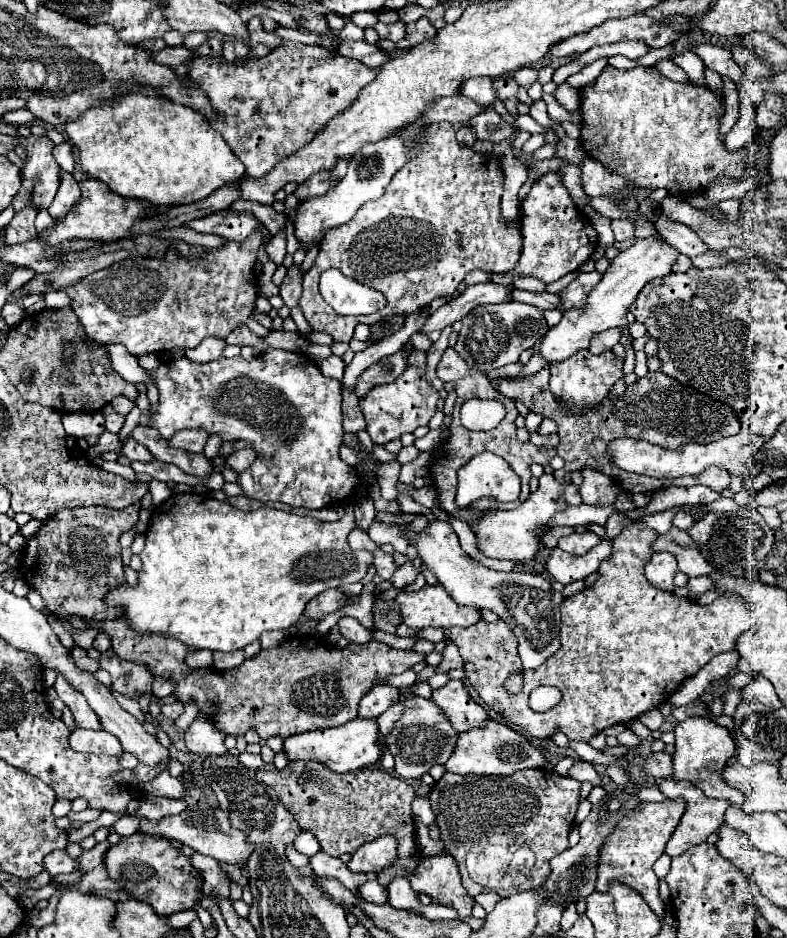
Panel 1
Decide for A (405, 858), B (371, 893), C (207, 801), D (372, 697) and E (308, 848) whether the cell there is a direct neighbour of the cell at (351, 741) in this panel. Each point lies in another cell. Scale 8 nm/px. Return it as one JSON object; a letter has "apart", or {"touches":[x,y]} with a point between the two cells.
{"A":{"touches":[329,767]},"B":"apart","C":"apart","D":{"touches":[366,718]},"E":"apart"}

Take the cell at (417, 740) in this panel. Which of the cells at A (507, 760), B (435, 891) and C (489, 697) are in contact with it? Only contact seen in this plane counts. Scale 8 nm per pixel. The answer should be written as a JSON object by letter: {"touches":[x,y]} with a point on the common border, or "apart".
{"A":{"touches":[453,749]},"B":"apart","C":"apart"}

